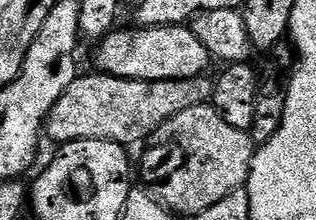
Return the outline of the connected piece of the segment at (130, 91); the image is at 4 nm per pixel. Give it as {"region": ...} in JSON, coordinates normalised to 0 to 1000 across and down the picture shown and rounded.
{"region":[[[310,323],[291,350],[241,345],[218,395],[180,450],[180,468],[149,527],[142,605],[155,627],[209,650],[215,641],[354,641],[392,668],[418,668],[462,645],[487,614],[497,577],[598,486],[623,486],[665,464],[680,409],[677,364],[665,345],[611,359],[547,359],[544,368],[437,368],[342,350]]]}

